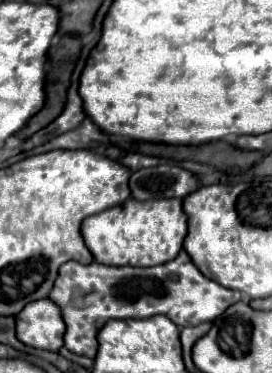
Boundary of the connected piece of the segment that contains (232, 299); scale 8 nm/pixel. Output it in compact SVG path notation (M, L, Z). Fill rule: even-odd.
M181 251L173 261L155 267L109 267L95 261L89 265L69 261L59 269L57 281L47 299L61 309L61 317L67 325L65 347L75 355L95 357L97 331L109 319L147 319L153 315L167 315L179 329L185 329L215 321L229 305L239 303L243 293L225 289L203 277L191 263L189 255ZM77 293L83 295L81 309L71 303Z

